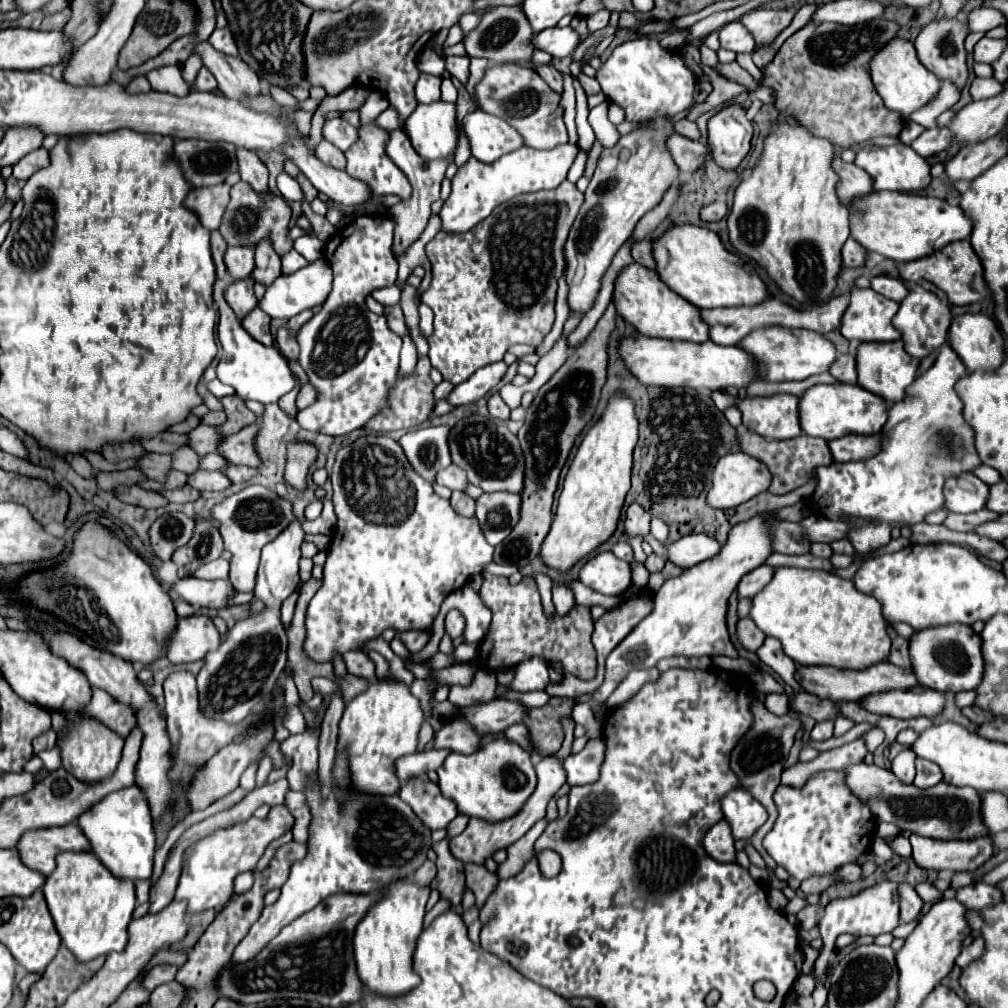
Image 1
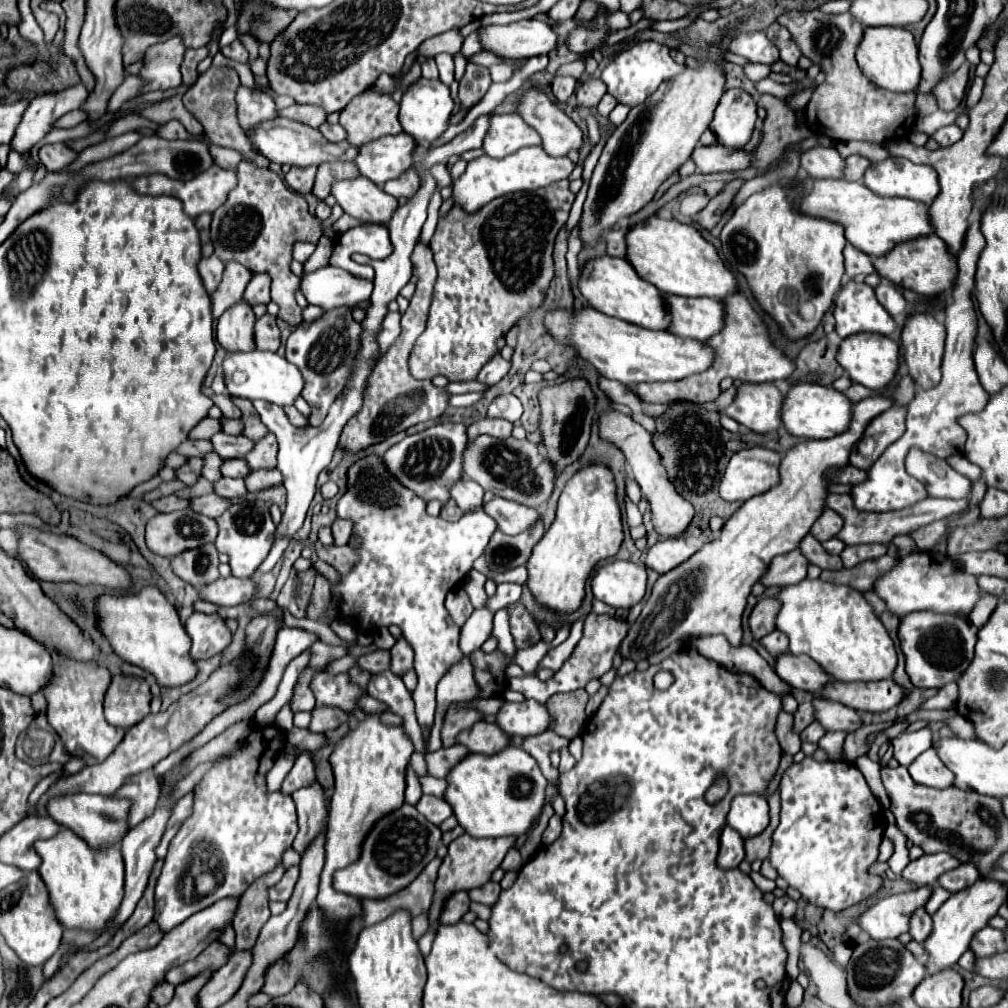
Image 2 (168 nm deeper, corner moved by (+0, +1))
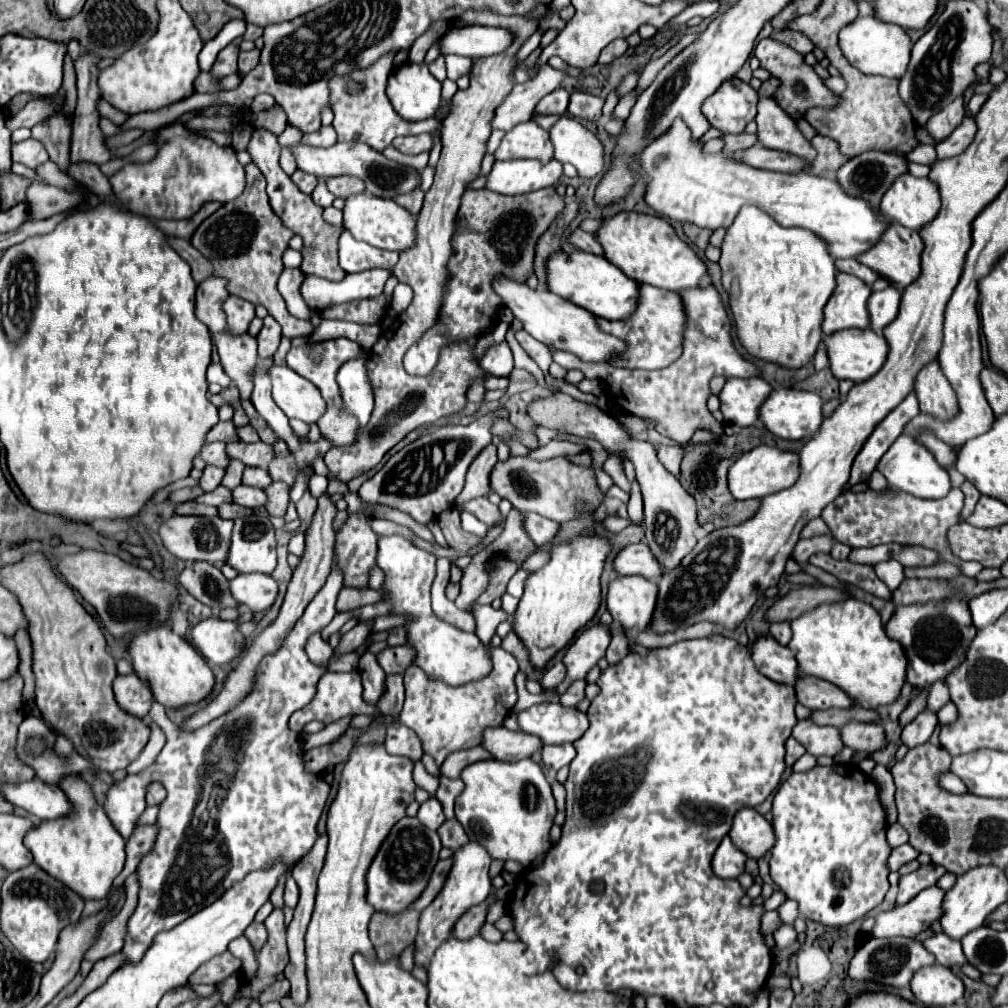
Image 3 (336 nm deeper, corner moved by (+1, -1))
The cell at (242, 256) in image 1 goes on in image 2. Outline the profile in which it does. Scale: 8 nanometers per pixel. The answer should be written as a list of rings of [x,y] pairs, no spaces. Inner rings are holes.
[[[239,262],[225,264],[223,280],[219,282],[217,290],[211,294],[211,312],[215,320],[243,298],[249,280],[251,280],[251,272],[243,264]]]

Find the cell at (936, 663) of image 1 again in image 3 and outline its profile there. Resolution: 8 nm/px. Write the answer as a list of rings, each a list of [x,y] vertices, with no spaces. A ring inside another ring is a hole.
[[[938,600],[928,604],[898,606],[890,622],[886,624],[886,634],[904,646],[908,658],[906,680],[916,688],[930,688],[938,680],[958,668],[976,636],[976,628],[970,618],[968,604],[956,604],[956,600]]]

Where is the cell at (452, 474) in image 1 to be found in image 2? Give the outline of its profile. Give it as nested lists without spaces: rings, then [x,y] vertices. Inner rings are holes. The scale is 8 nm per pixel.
[[[471,478],[459,480],[459,482],[451,488],[451,498],[457,502],[457,506],[459,506],[463,512],[483,508],[483,488],[481,488],[477,482],[473,482]]]

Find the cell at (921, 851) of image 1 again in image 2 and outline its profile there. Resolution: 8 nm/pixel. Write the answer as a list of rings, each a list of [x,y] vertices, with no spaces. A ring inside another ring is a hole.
[[[945,852],[923,854],[919,860],[909,862],[909,866],[903,870],[901,876],[915,886],[927,886],[927,884],[931,886],[931,884],[937,884],[941,874],[945,874],[957,866],[959,866],[959,862]]]

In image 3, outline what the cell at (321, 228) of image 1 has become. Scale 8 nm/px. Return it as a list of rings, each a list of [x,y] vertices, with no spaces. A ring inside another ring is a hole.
[[[296,170],[294,174],[292,174],[292,182],[302,190],[302,192],[306,192],[306,194],[310,194],[314,188],[316,188],[316,184],[318,184],[318,178],[316,176],[312,176],[312,174],[306,174],[306,172],[300,172],[300,170]]]

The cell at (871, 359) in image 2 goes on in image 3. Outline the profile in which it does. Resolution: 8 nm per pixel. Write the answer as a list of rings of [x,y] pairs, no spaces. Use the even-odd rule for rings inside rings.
[[[844,330],[836,332],[836,336],[828,336],[824,340],[828,348],[828,358],[830,358],[830,370],[836,378],[840,380],[852,380],[856,384],[870,380],[876,372],[886,362],[888,356],[888,342],[882,334],[876,334],[874,330]]]

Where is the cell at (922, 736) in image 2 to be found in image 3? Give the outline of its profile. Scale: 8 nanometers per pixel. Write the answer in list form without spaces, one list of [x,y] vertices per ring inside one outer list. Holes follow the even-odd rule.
[[[920,712],[904,730],[902,730],[902,744],[908,748],[916,748],[930,740],[934,728],[938,724],[938,718],[934,712]]]

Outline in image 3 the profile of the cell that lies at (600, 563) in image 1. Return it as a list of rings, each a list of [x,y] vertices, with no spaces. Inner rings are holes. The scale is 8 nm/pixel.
[[[616,576],[608,584],[606,606],[624,630],[646,630],[656,604],[658,586],[644,576]]]

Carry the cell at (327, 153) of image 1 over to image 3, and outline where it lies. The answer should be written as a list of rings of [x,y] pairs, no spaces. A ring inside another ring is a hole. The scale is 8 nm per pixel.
[[[332,176],[332,178],[326,178],[326,188],[336,198],[348,198],[352,192],[362,192],[364,182],[360,178],[352,178],[352,176]]]

